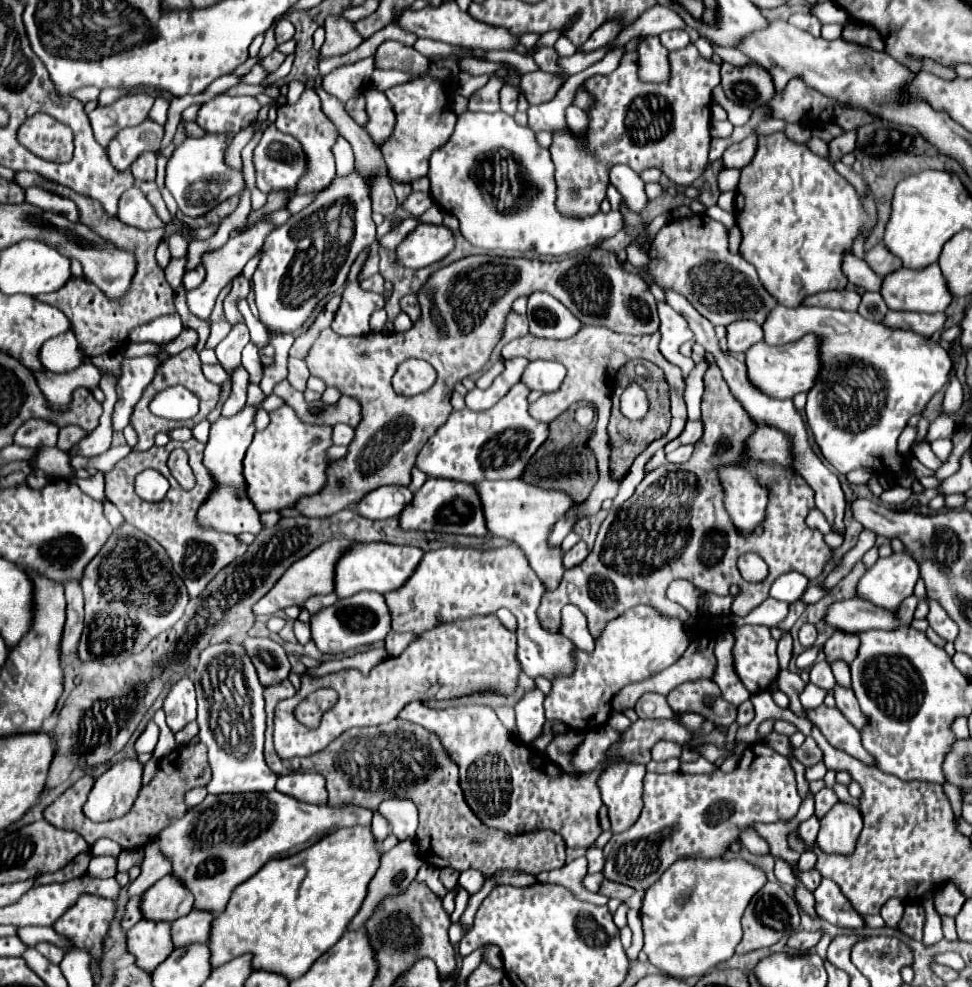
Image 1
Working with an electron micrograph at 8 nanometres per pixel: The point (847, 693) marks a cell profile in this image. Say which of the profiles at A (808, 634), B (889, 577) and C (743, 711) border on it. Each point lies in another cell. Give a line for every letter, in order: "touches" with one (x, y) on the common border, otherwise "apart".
A: apart
B: apart
C: apart

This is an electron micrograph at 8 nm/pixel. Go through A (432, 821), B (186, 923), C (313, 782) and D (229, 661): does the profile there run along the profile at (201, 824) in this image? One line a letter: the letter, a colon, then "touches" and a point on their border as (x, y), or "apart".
A: touches (350, 806)
B: touches (204, 911)
C: touches (300, 800)
D: touches (241, 792)

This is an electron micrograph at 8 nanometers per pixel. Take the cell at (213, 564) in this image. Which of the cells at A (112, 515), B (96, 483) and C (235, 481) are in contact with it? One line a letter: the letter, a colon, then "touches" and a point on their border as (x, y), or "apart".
A: touches (117, 508)
B: touches (104, 487)
C: touches (204, 501)

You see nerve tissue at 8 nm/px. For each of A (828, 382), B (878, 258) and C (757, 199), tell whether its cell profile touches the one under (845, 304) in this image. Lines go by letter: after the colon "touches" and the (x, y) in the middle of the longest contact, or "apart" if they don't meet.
A: touches (829, 308)
B: apart
C: touches (820, 292)

